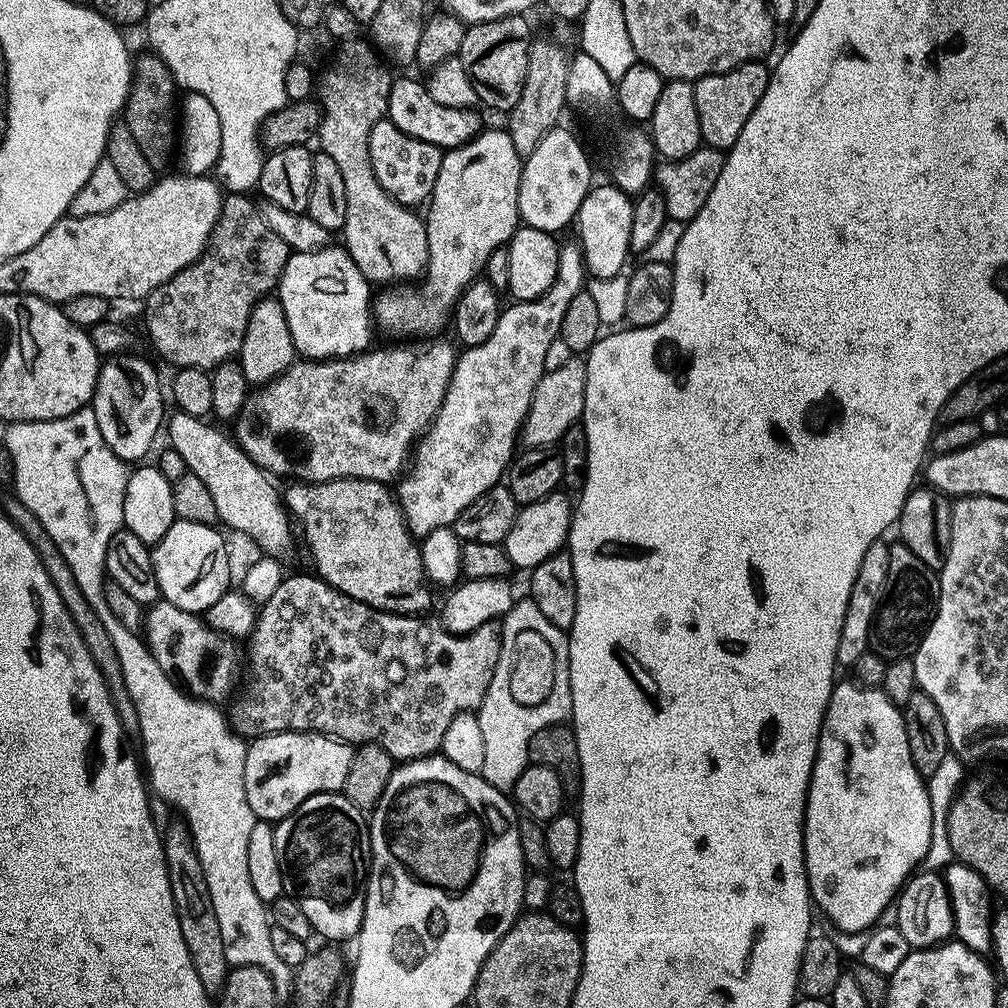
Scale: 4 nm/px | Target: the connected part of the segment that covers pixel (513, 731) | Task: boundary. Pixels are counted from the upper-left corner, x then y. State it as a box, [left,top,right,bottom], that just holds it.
[478,693,572,793]

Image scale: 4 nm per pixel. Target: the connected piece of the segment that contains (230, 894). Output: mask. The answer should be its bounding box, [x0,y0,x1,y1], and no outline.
[94,606,294,997]

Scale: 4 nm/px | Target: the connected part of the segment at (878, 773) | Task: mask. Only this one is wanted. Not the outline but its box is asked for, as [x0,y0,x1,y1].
[804,683,934,934]

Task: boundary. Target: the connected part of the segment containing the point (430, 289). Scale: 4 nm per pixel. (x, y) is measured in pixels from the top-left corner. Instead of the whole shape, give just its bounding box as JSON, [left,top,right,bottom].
[374,130,524,338]

